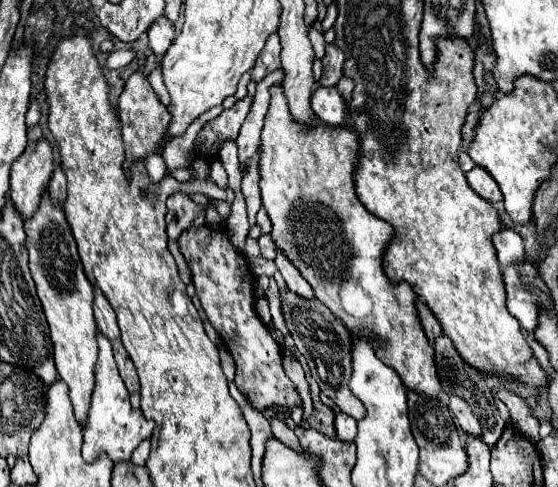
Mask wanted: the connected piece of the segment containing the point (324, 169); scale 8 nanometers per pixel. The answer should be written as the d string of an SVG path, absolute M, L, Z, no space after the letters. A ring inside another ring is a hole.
M281 85L271 91L271 107L265 117L261 133L261 193L263 207L273 223L271 237L301 275L311 283L315 297L339 317L345 327L367 327L381 339L377 357L393 367L403 385L415 393L437 397L441 393L441 381L435 367L433 347L419 325L415 313L415 293L411 285L393 285L381 267L383 249L387 239L393 237L393 229L387 221L371 215L355 195L353 171L355 153L359 151L359 137L351 127L329 125L299 125L291 121L287 99ZM345 279L359 279L367 295L373 299L373 311L367 319L355 319L347 315L339 301L339 287Z

